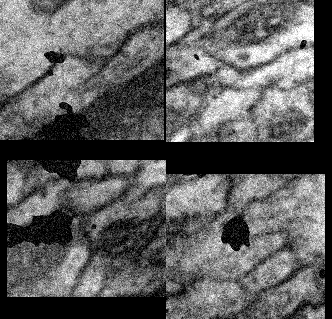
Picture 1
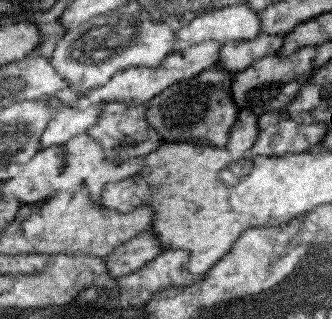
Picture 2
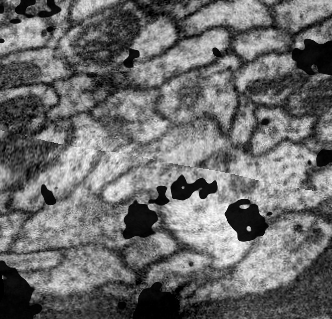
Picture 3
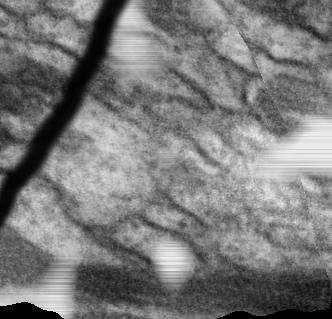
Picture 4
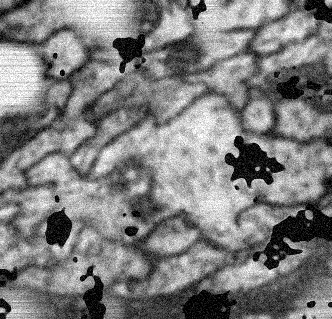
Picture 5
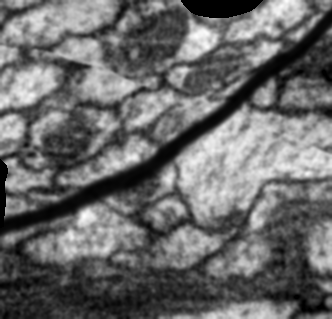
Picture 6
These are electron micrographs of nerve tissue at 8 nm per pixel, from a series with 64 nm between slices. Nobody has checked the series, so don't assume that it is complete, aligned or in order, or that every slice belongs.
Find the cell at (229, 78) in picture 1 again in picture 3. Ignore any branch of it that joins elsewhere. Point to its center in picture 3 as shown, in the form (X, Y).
(192, 53)

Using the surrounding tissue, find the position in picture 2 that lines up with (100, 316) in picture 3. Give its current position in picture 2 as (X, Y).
(89, 317)

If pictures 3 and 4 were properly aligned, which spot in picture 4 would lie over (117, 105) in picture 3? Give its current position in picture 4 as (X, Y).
(179, 92)

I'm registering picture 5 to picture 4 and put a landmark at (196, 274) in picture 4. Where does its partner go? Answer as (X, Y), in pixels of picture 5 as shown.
(137, 304)

